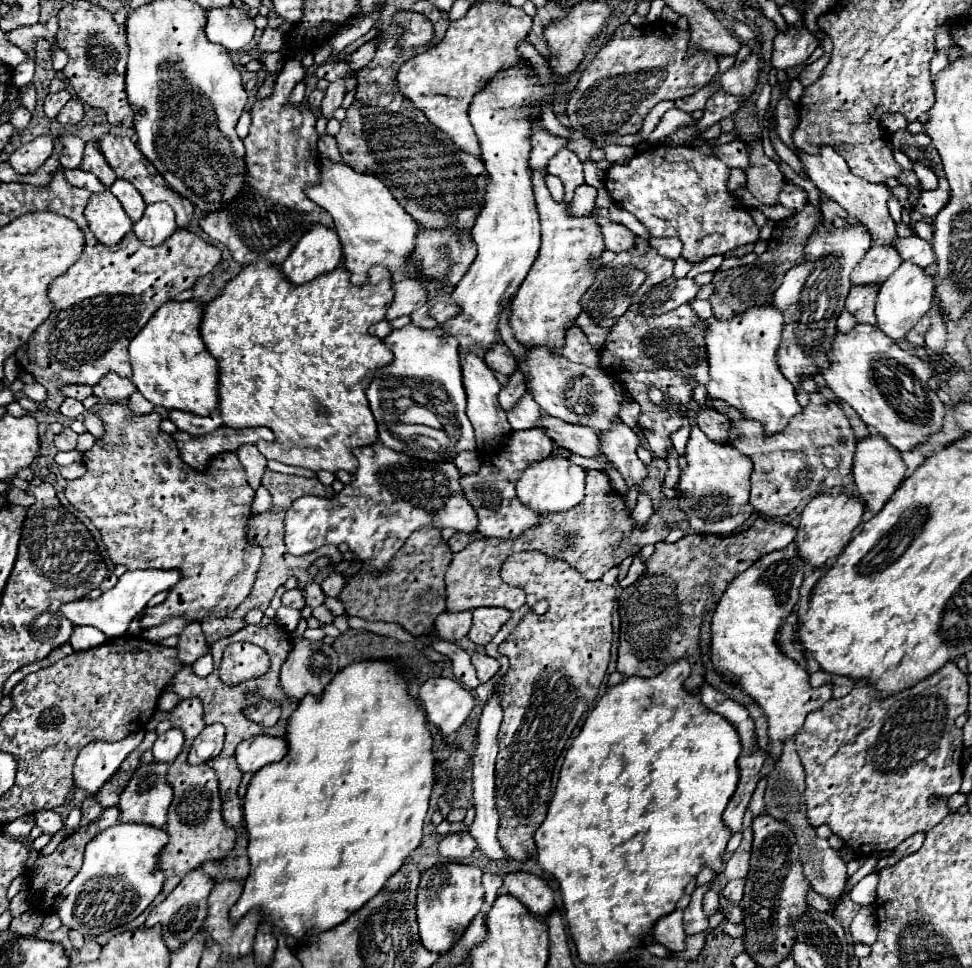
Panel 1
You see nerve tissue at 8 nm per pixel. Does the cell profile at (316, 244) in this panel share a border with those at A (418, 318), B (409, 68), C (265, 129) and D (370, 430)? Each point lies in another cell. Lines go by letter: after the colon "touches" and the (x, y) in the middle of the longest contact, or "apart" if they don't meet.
A: apart
B: apart
C: touches (305, 234)
D: touches (308, 281)

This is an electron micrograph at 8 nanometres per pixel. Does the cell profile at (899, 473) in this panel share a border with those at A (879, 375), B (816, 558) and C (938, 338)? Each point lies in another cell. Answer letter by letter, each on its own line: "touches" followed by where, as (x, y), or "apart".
A: touches (887, 442)
B: touches (861, 501)
C: apart

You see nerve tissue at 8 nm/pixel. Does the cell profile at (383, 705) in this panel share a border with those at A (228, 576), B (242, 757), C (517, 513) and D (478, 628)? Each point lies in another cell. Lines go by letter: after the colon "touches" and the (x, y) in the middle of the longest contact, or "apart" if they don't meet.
A: apart
B: touches (279, 760)
C: apart
D: apart

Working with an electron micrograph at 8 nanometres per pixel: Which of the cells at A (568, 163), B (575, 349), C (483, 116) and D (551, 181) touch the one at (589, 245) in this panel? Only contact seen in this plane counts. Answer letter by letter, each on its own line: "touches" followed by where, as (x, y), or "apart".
A: touches (552, 158)
B: touches (565, 338)
C: touches (534, 200)
D: touches (549, 191)

